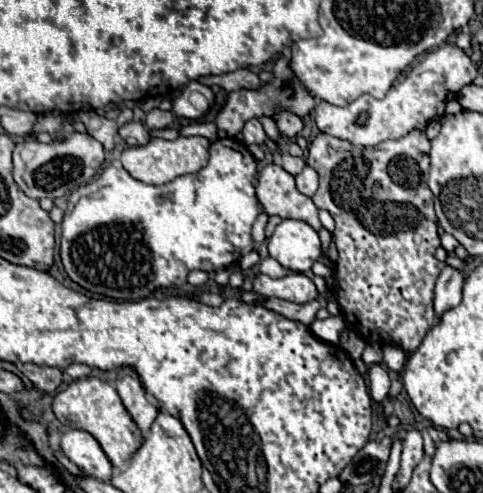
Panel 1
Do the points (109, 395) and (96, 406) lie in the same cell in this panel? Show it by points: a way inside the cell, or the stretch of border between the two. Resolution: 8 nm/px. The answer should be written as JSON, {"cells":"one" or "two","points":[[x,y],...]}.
{"cells":"one","points":[[102,402]]}

